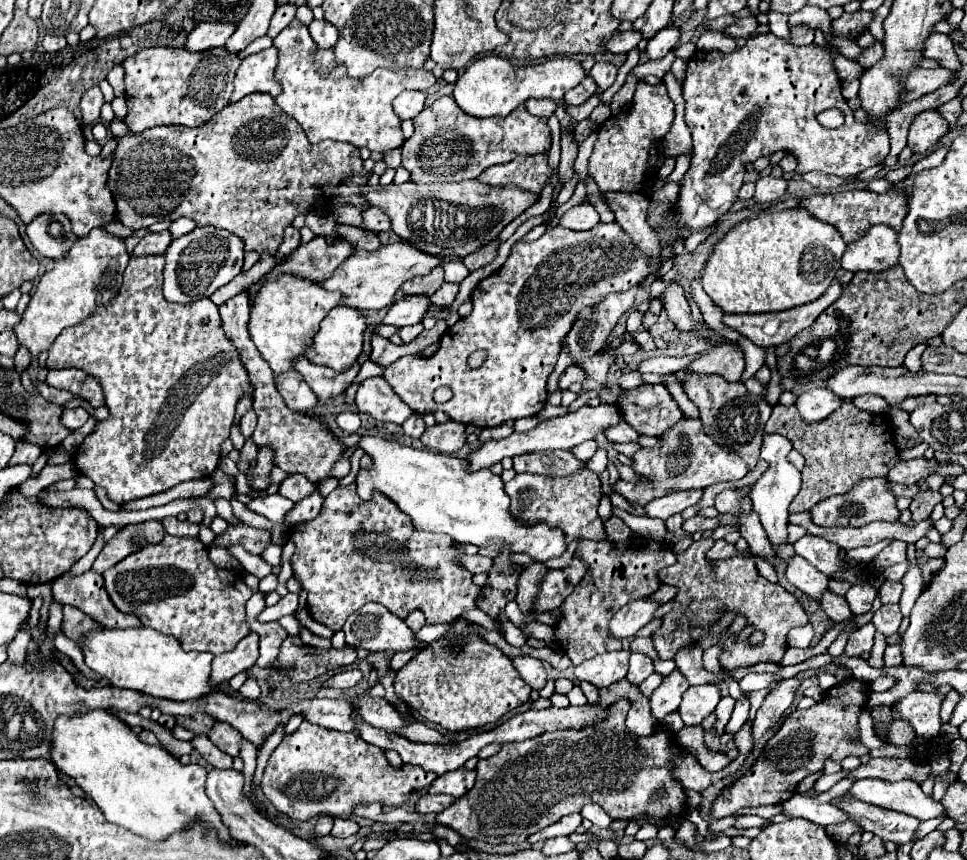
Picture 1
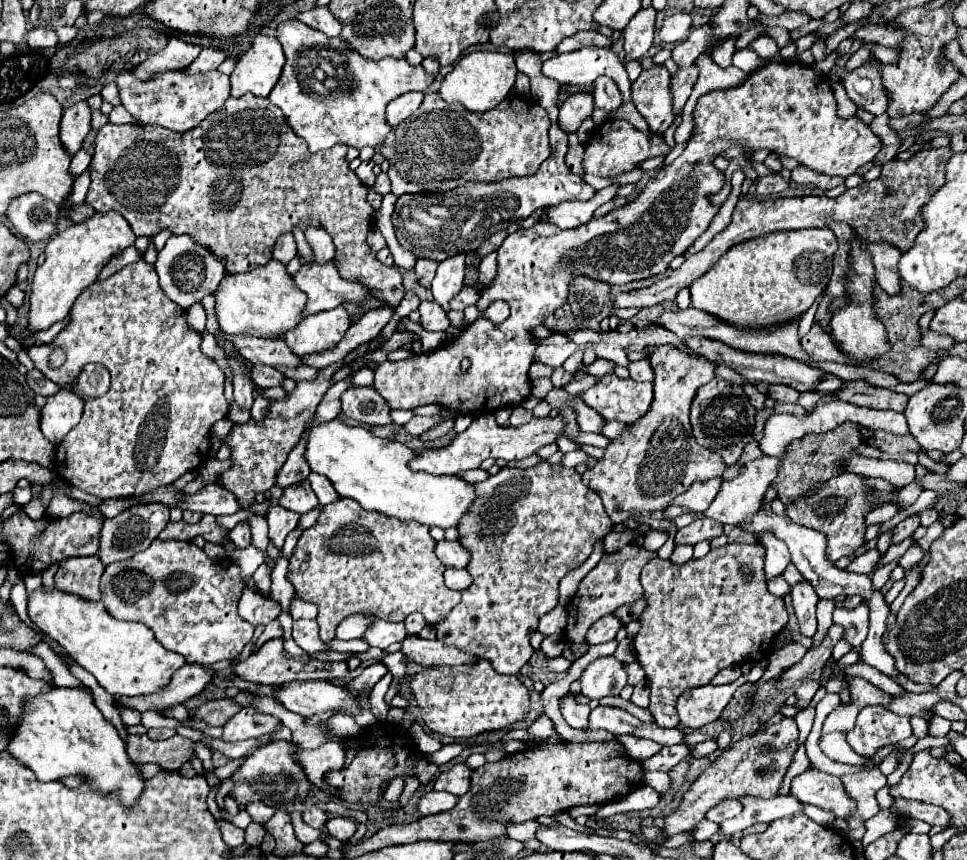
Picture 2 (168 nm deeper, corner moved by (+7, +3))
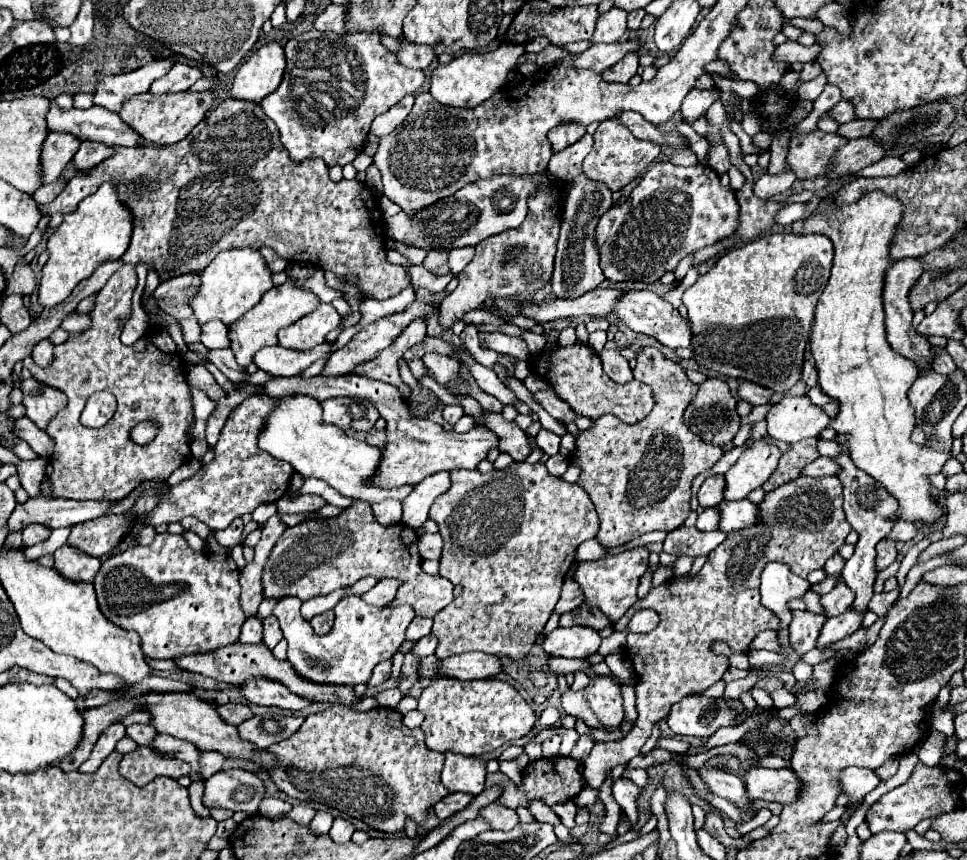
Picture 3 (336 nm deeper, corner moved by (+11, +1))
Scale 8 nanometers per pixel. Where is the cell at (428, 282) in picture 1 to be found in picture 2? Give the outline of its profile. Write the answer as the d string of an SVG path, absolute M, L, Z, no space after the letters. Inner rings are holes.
M418 259L418 261L416 261L414 273L416 273L416 277L418 277L418 281L420 281L420 285L422 285L424 289L430 289L430 283L432 283L432 279L434 279L436 267L438 267L438 263L432 261L432 259Z

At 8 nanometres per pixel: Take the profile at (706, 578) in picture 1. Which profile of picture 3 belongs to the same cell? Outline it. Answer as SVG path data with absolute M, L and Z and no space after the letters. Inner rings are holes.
M798 477L792 483L786 483L784 487L778 487L770 493L766 493L764 501L758 503L760 507L760 523L756 523L756 527L746 527L746 531L736 531L732 535L726 537L724 543L720 543L720 547L716 547L716 551L712 551L702 567L702 571L694 577L694 579L684 579L684 577L674 577L654 589L650 589L650 593L636 601L636 607L632 607L632 611L628 611L624 615L624 619L618 619L614 623L616 631L624 631L628 621L632 619L632 615L640 609L654 609L660 617L660 623L656 629L652 629L650 633L630 633L628 635L628 657L634 665L634 671L638 675L638 685L636 685L636 709L638 709L638 719L634 723L634 729L628 733L626 739L622 739L620 743L596 743L590 757L584 761L584 781L586 787L590 789L598 789L604 783L606 773L610 773L618 763L628 763L630 759L634 759L642 745L646 743L646 739L652 733L654 723L662 721L670 707L674 703L678 703L682 697L690 695L690 693L700 693L704 689L708 689L712 683L720 681L720 671L724 669L724 665L728 665L726 657L714 655L710 651L710 645L718 639L726 641L736 653L746 653L750 641L756 637L756 633L766 631L766 629L776 629L779 625L779 619L762 605L760 605L760 573L764 569L764 565L768 561L784 561L792 573L806 577L810 571L814 569L822 569L826 559L836 555L838 547L844 545L846 535L852 531L850 523L844 517L844 509L842 509L842 483L838 481L838 477Z

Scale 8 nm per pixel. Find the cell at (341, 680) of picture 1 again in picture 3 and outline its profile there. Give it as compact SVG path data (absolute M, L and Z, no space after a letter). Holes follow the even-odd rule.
M392 661L378 663L378 665L374 667L372 679L368 681L368 687L374 687L374 685L380 685L380 683L384 683L384 681L386 681L390 675L392 675Z

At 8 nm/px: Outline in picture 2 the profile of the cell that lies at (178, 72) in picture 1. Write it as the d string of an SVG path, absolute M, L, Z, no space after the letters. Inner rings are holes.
M122 69L116 75L116 85L120 89L122 105L140 125L160 125L178 133L196 127L208 113L218 111L230 97L228 75L220 71L192 75L188 69L180 69L154 75L148 81L140 81L134 77L132 69Z

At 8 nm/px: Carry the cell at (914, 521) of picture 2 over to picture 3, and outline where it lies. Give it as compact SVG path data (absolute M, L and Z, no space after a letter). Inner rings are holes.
M880 541L876 545L876 569L884 571L888 565L894 563L898 551L896 551L896 541Z

